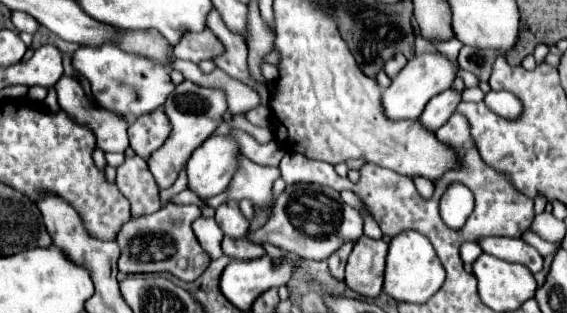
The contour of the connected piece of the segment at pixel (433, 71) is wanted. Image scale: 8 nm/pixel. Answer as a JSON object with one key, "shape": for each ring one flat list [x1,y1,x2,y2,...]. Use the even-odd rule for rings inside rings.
{"shape":[[424,52,424,54,414,56,402,68,402,72,396,78,392,78,392,84,382,92,384,112,392,120,418,118,432,96,436,96,436,94,440,94,440,92,444,92,452,86,456,72,458,72,458,64,452,62,448,56,444,56,440,52]]}

